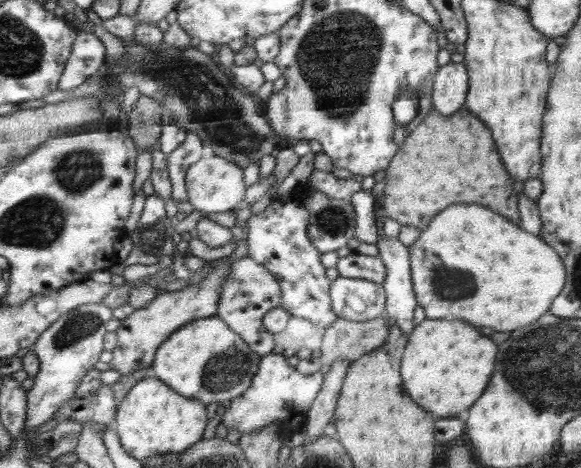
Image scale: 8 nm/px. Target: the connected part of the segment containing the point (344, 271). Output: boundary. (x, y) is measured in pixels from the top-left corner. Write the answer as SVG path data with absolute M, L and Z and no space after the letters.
M352 253L350 256L340 257L336 264L338 274L346 278L370 280L382 283L385 280L386 270L380 257L364 256Z

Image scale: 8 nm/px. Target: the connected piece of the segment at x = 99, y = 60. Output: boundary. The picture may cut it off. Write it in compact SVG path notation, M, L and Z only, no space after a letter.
M81 29L60 83L60 90L76 90L86 84L107 62L104 40L95 32Z

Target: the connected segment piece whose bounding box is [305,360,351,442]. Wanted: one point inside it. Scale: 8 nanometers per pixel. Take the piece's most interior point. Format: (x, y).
(323, 408)

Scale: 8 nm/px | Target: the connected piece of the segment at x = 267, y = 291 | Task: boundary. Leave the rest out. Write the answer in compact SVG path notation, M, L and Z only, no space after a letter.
M242 257L230 266L227 276L222 280L220 290L220 302L218 302L220 309L216 315L220 316L242 340L252 346L254 353L258 355L273 353L273 335L267 332L262 317L268 315L273 308L282 307L281 287L275 276L253 258Z

